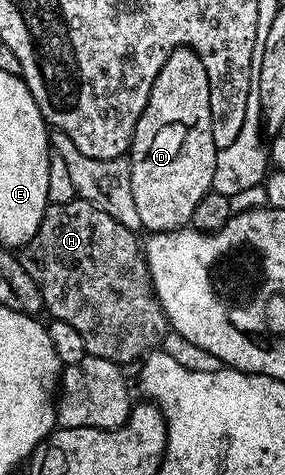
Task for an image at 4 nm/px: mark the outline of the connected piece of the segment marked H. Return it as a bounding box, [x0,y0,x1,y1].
[18,199,170,367]

